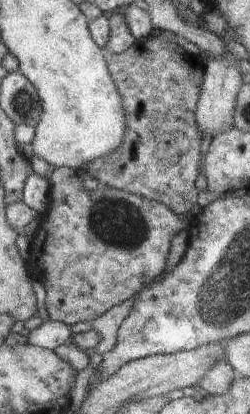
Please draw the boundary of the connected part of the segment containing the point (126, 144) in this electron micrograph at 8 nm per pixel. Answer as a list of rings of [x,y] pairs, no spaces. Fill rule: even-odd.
[[[167,30],[155,31],[155,33],[149,35],[149,37],[141,41],[136,41],[131,48],[125,49],[124,52],[112,53],[111,56],[107,57],[108,70],[109,73],[112,74],[113,85],[116,85],[117,93],[120,93],[121,96],[121,105],[124,106],[124,116],[126,119],[125,133],[117,149],[106,153],[103,157],[98,157],[96,160],[91,160],[89,163],[83,164],[80,167],[80,172],[84,176],[89,174],[91,177],[95,177],[99,183],[103,183],[103,185],[107,185],[107,187],[115,187],[115,189],[121,189],[121,191],[127,191],[130,194],[137,194],[144,198],[164,203],[178,216],[186,217],[187,212],[193,205],[197,204],[198,190],[195,181],[197,181],[198,167],[200,164],[202,135],[196,124],[195,110],[197,100],[199,100],[200,97],[205,65],[202,61],[199,61],[199,59],[189,55],[183,47],[179,46],[178,41],[175,35]]]

